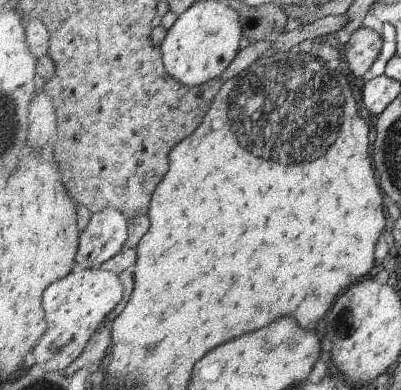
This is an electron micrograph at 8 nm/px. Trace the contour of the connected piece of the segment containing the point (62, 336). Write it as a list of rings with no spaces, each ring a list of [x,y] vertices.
[[[102,266],[72,272],[52,284],[45,296],[50,329],[34,350],[36,362],[45,371],[68,369],[85,352],[93,334],[101,328],[107,316],[123,302],[123,298],[125,298],[125,284],[121,282],[119,273],[104,269]]]

